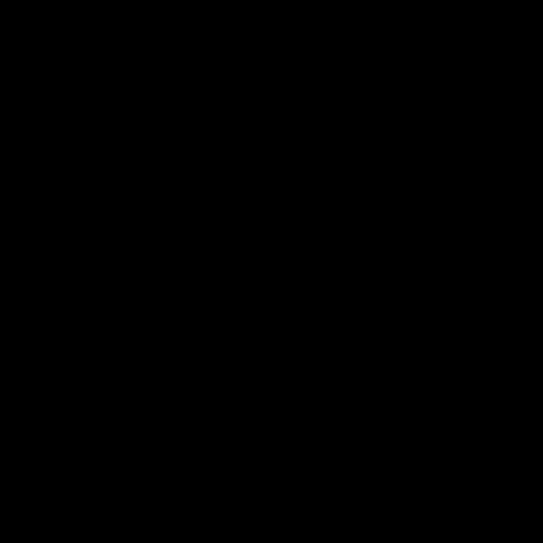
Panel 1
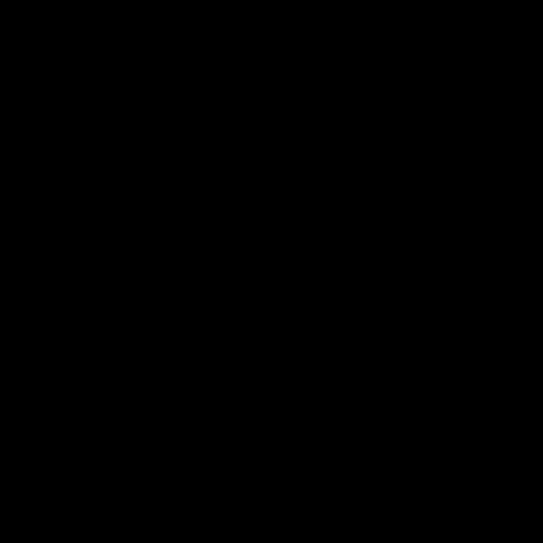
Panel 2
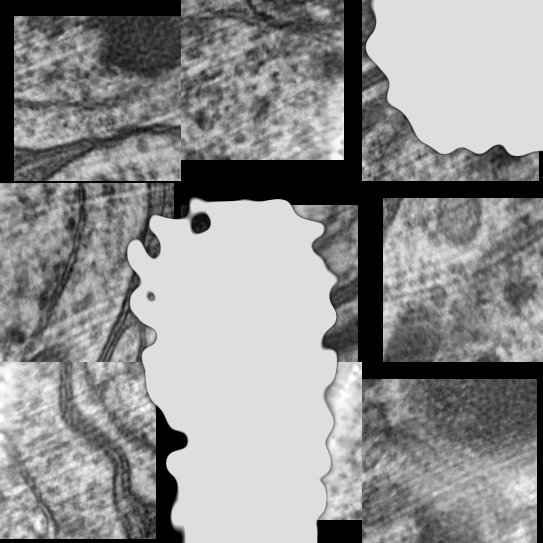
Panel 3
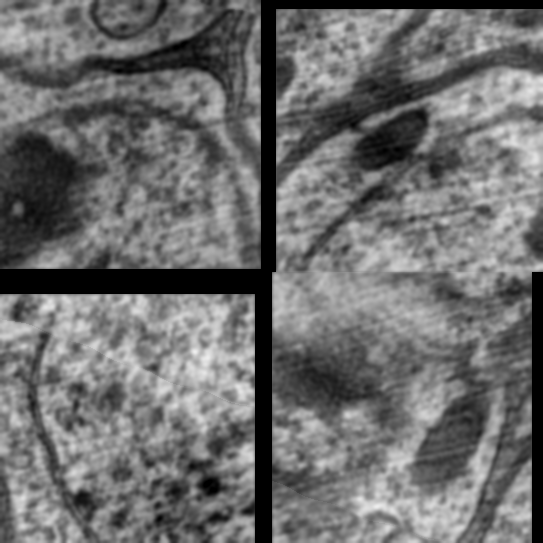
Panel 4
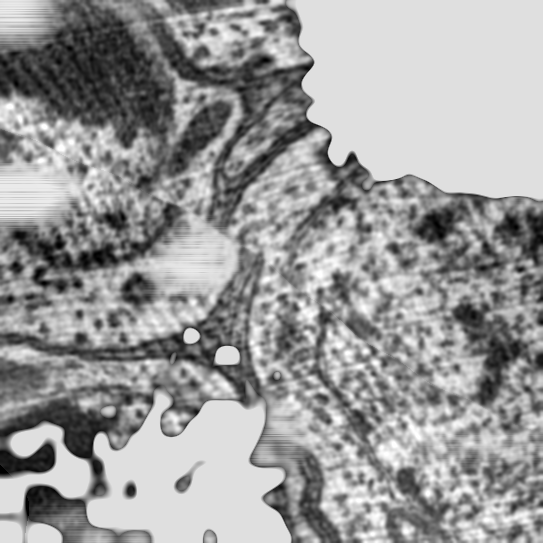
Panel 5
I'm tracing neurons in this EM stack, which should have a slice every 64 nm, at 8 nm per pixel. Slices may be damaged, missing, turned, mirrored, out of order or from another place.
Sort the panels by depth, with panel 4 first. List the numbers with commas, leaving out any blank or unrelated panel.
4, 3, 5

